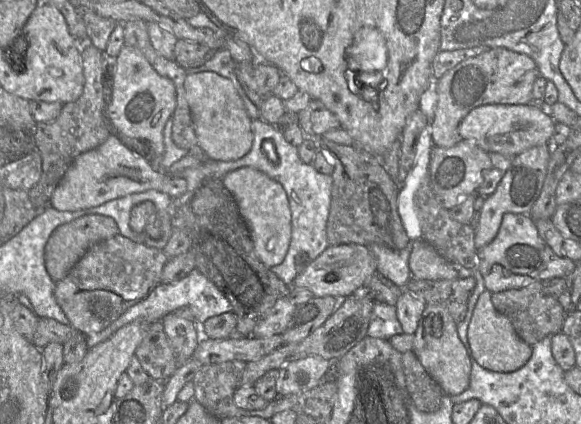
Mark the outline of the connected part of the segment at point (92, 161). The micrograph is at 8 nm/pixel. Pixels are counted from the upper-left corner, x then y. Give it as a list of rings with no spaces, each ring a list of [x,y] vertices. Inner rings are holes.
[[[111,132],[100,146],[80,154],[70,164],[53,191],[52,206],[60,211],[75,211],[150,189],[176,198],[185,193],[187,183],[185,179],[174,177],[167,171],[153,169],[148,161],[127,148],[117,133]]]

